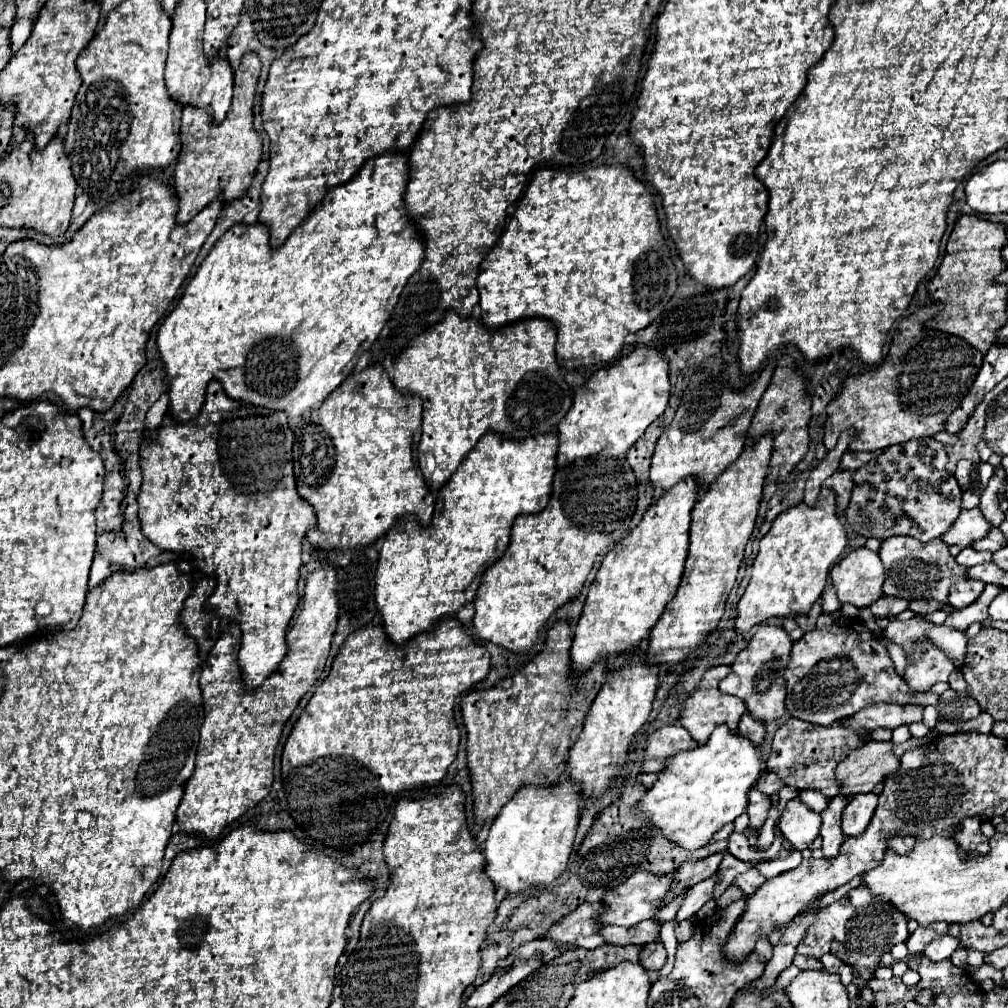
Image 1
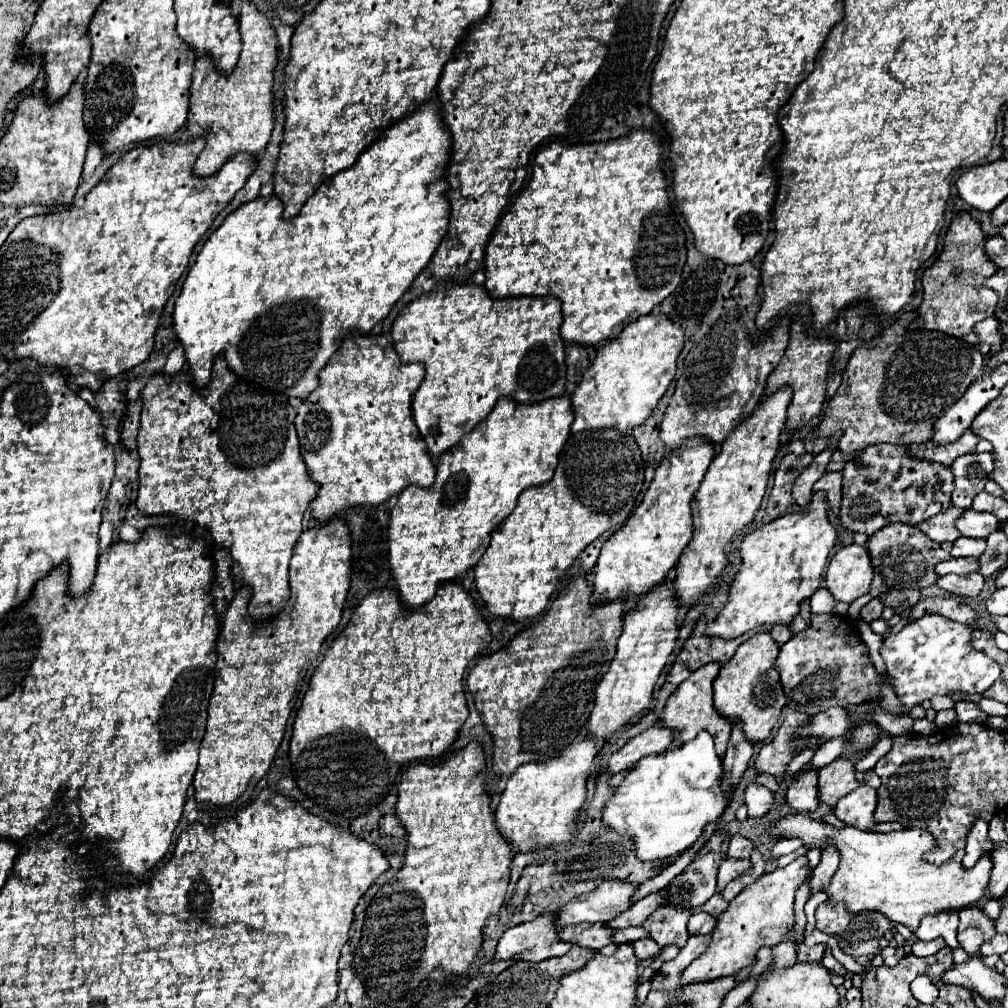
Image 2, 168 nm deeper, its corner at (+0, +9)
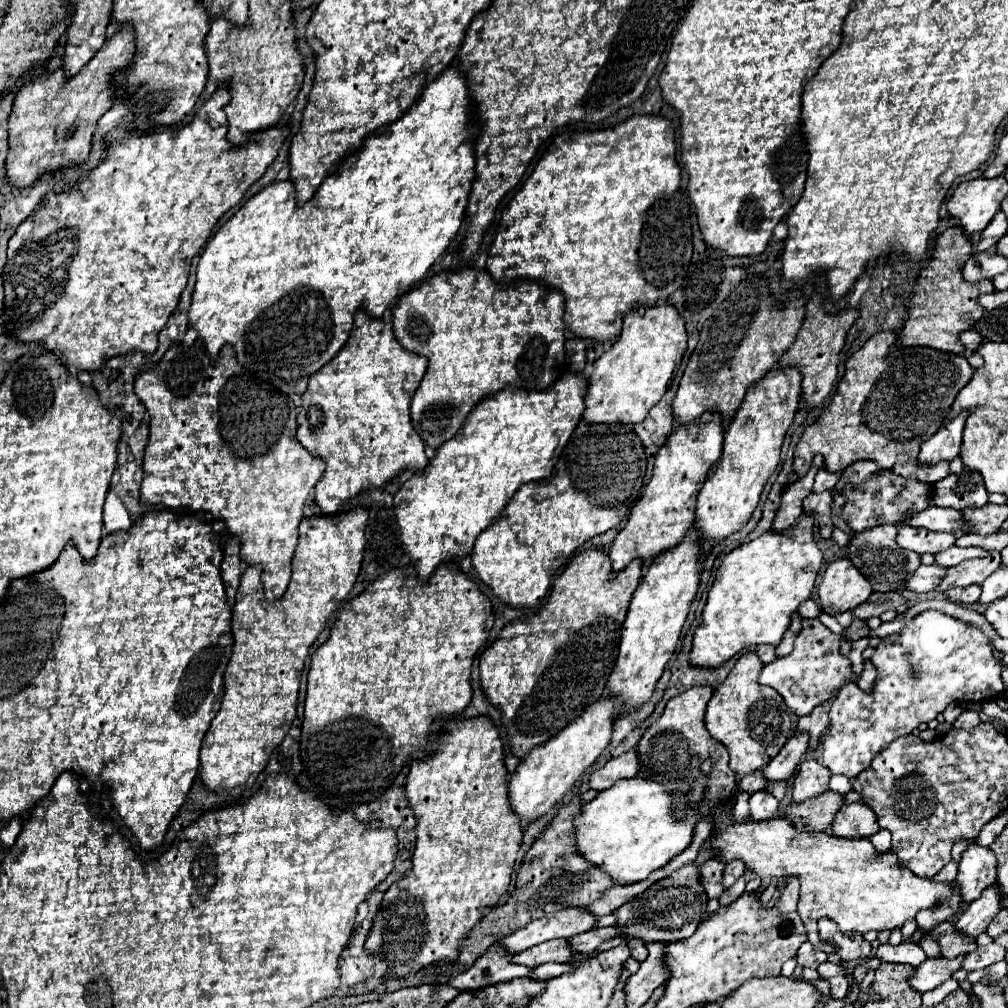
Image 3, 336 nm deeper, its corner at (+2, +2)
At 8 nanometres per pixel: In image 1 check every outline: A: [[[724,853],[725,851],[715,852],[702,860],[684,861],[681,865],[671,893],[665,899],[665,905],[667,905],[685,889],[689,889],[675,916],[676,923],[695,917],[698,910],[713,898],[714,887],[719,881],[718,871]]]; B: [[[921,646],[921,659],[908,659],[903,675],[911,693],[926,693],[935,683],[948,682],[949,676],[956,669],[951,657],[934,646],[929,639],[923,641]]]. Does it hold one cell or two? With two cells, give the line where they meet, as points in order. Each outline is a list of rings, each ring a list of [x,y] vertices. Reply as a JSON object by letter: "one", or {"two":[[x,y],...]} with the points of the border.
{"A":{"two":[[717,872],[697,881],[688,888]]},"B":"one"}

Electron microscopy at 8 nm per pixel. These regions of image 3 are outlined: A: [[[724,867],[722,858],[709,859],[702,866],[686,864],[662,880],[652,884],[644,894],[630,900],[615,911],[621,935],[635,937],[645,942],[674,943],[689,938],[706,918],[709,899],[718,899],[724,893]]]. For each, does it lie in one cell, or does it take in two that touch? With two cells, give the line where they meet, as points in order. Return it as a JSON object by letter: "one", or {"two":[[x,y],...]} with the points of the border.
{"A":{"two":[[701,866],[701,883],[708,899]]}}

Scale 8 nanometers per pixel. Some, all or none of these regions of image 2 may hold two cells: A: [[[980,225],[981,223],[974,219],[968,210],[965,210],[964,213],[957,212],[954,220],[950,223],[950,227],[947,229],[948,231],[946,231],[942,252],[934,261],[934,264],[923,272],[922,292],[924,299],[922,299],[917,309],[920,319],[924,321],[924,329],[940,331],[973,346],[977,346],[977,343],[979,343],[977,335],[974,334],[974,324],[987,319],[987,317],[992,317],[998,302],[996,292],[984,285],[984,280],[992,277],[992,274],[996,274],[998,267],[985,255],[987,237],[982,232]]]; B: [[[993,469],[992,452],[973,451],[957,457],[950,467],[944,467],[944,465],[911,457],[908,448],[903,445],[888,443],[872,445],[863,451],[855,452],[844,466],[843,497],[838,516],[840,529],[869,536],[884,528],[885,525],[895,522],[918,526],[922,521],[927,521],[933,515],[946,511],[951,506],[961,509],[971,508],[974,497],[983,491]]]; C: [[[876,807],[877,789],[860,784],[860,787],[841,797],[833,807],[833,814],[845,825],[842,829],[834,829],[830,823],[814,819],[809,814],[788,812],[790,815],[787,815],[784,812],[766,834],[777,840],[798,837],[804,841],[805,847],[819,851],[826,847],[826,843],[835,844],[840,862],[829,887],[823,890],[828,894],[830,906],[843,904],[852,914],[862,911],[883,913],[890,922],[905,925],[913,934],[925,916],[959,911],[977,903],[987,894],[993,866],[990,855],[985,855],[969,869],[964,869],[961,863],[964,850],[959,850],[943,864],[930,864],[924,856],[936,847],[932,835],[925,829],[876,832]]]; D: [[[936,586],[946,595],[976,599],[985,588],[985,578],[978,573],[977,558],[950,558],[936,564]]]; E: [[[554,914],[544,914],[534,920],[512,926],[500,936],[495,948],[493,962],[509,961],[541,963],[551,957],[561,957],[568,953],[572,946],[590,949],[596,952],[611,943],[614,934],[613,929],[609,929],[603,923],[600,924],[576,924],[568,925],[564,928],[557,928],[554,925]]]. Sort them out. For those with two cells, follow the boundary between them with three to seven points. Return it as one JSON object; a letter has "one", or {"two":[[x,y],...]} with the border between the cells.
{"A":"one","B":{"two":[[950,467],[953,482],[953,491],[950,495],[952,505]]},"C":{"two":[[845,825],[859,827],[873,830]]},"D":{"two":[[977,572],[967,572],[965,574],[948,573],[938,578]]},"E":{"two":[[557,928],[557,937],[572,945]]}}

